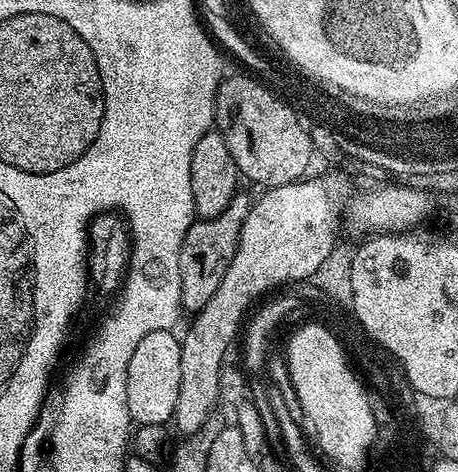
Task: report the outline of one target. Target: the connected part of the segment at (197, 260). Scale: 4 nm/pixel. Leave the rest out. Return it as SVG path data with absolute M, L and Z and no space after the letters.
M236 194L224 210L224 214L216 214L211 220L195 219L188 234L184 234L180 246L180 302L187 313L196 314L220 287L220 278L224 278L224 270L232 262L236 254L236 246L240 238L240 230L244 226L244 218L248 218L251 197Z

